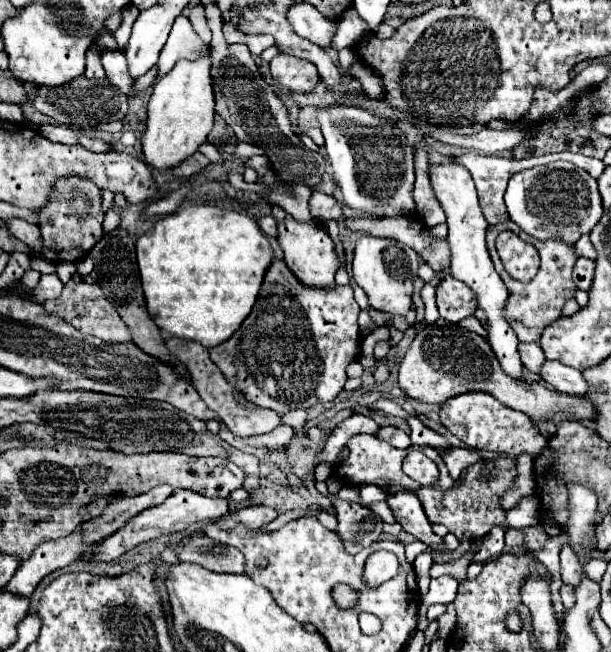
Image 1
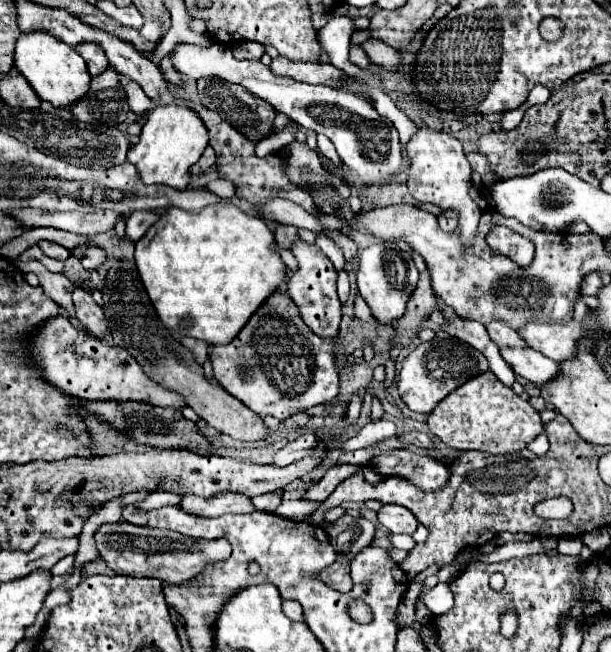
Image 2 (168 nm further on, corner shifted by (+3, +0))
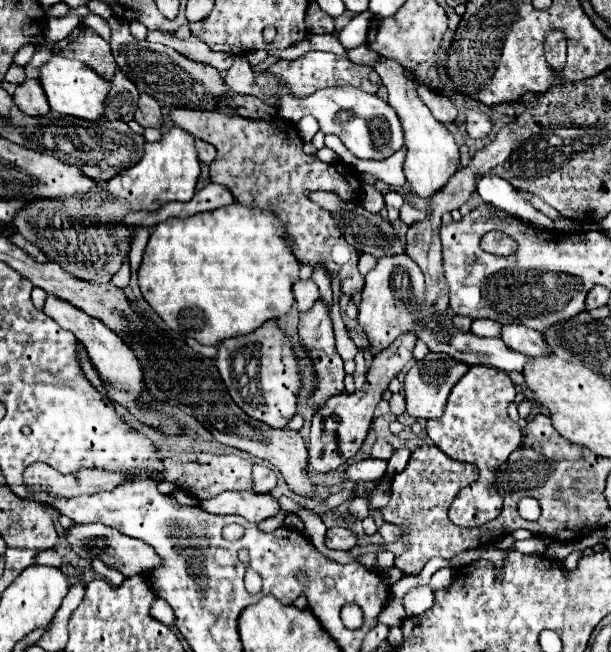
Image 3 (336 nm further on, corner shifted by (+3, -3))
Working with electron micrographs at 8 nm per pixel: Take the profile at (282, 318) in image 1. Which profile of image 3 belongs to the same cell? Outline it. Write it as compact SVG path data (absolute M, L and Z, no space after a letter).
M267 320L263 326L241 338L223 340L219 344L215 364L227 392L251 418L263 420L273 428L283 428L295 416L301 388L299 360L295 356L291 338L285 330L281 330L277 320Z

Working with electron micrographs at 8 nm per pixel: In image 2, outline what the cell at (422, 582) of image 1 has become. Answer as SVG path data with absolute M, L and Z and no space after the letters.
M392 534L391 542L395 548L410 551L417 544L410 535Z

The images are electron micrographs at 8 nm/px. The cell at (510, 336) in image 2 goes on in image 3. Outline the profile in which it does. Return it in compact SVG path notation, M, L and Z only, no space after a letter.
M473 320L471 332L481 338L501 338L501 328L503 324L493 320Z

